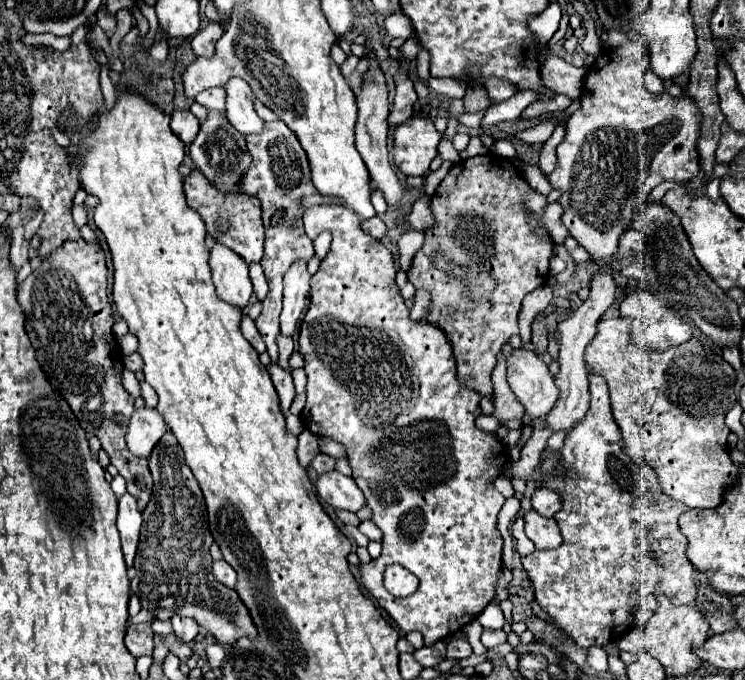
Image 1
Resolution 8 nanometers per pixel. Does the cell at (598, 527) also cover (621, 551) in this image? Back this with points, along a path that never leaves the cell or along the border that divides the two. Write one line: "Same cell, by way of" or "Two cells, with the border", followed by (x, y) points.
Same cell, by way of (610, 539)

